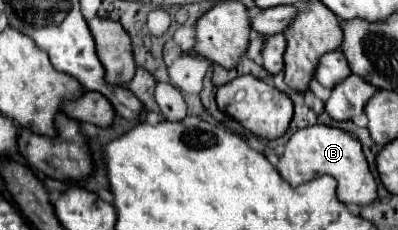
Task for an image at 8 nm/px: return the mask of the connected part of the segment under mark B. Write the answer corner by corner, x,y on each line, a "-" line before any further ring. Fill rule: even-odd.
324,124
308,126
298,130
286,144
284,154
280,156
280,162
276,164
280,176
290,184
290,186
300,186
304,182
314,180
316,176
330,174
338,180
338,198
344,204
370,204
378,198
378,186
376,180
368,168
366,156
362,152
360,140
352,138
348,132
340,128
330,128

